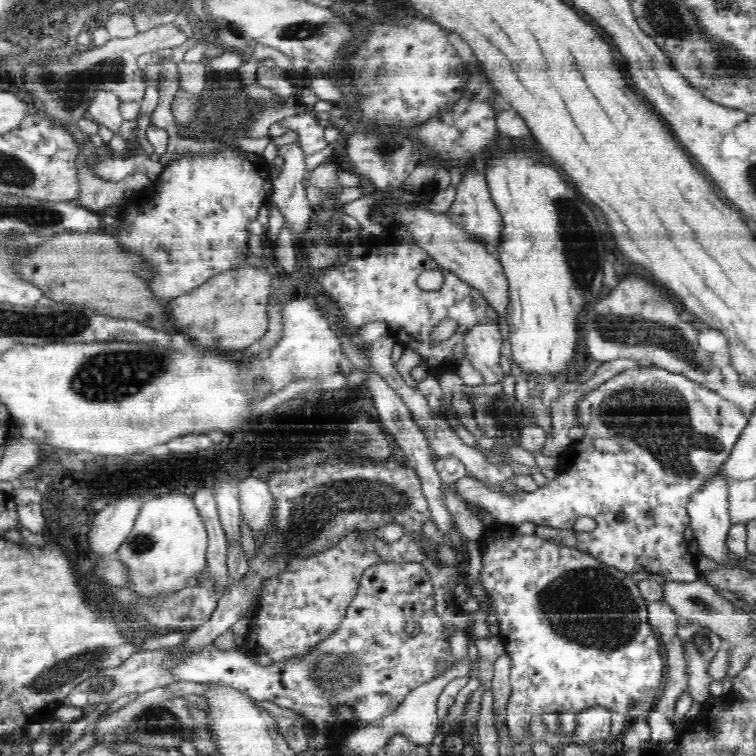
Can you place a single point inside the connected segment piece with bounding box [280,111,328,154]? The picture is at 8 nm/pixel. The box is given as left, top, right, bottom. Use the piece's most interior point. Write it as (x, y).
(310, 129)

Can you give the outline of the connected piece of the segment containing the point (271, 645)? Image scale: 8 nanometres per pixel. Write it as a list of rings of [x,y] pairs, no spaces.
[[[350,532],[334,548],[325,549],[324,552],[290,557],[284,572],[262,582],[258,610],[251,618],[251,637],[256,640],[253,654],[268,654],[274,663],[287,663],[288,659],[298,659],[302,655],[310,656],[318,644],[339,630],[339,624],[356,596],[364,570],[382,562],[420,563],[432,581],[436,599],[434,611],[442,617],[446,636],[451,635],[452,629],[470,631],[473,620],[454,606],[454,590],[464,581],[464,575],[460,575],[456,567],[434,563],[430,555],[421,550],[420,542],[412,534],[386,542],[382,538],[361,539],[358,533]]]

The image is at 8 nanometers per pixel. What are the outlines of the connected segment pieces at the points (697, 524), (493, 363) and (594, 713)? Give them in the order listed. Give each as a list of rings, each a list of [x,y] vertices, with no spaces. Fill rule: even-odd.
[[[721,471],[712,476],[712,480],[708,480],[708,484],[703,484],[704,488],[700,487],[700,492],[696,491],[696,500],[692,500],[692,504],[688,505],[688,516],[690,517],[690,526],[693,528],[694,538],[698,542],[700,554],[715,560],[719,565],[731,564],[729,559],[729,548],[726,546],[726,539],[729,528],[732,526],[730,513],[728,508],[728,479]]]
[[[494,323],[476,324],[464,337],[465,358],[482,374],[484,383],[502,382],[506,372],[504,357],[500,355],[502,341],[499,324]]]
[[[592,707],[576,714],[576,747],[588,748],[594,740],[606,741],[611,734],[612,713],[608,708]]]

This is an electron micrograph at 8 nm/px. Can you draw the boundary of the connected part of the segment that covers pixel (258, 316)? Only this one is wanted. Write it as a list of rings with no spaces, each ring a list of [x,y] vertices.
[[[234,268],[212,276],[192,292],[172,298],[170,310],[174,324],[186,337],[206,346],[208,350],[238,352],[262,338],[268,330],[268,296],[272,288],[272,274],[266,268]]]

